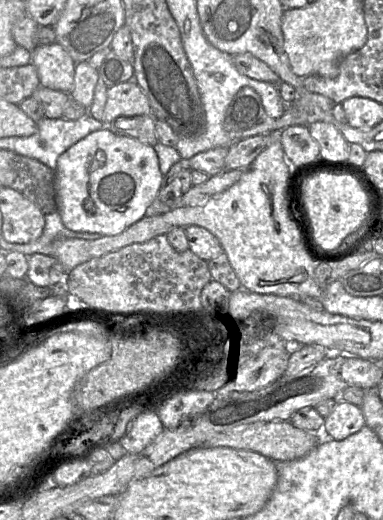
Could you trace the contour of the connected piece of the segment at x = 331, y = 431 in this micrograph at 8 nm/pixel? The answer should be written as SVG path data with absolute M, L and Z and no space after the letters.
M340 401L325 418L323 433L334 440L344 440L360 431L365 425L365 418L360 407L347 401Z

